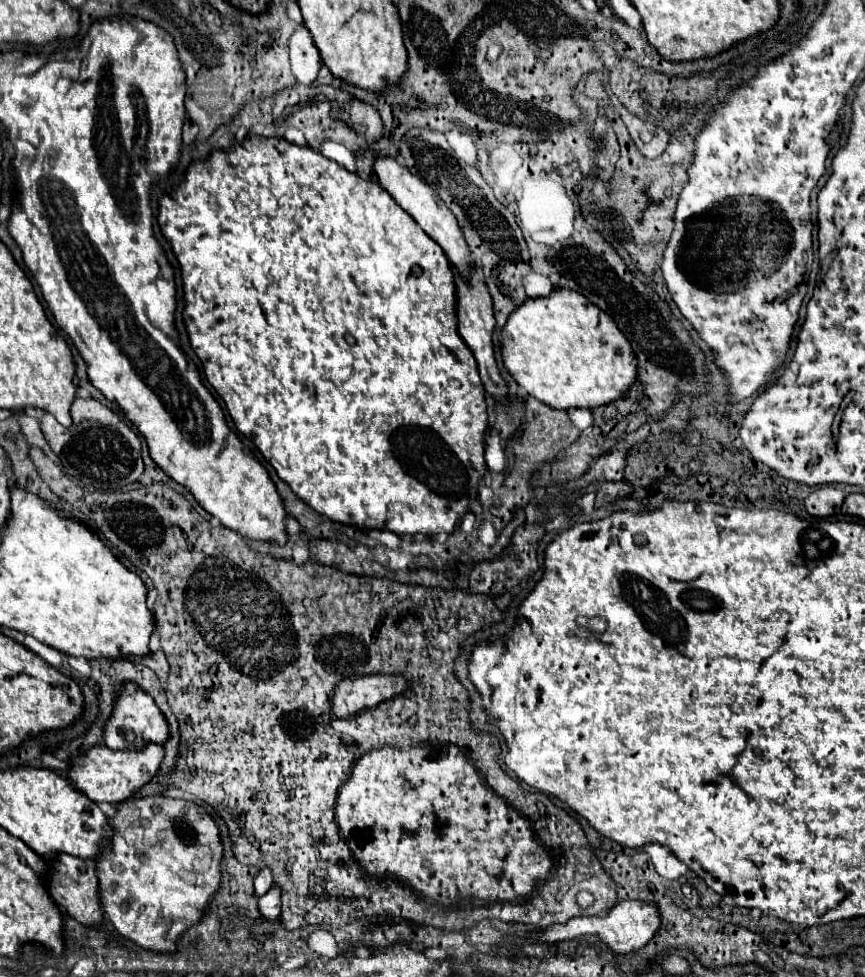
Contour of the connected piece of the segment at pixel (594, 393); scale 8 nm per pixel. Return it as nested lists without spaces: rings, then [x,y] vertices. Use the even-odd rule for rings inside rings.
[[[566,288],[554,290],[554,294],[546,298],[530,298],[514,314],[510,314],[502,330],[502,354],[512,378],[530,396],[548,406],[554,406],[556,410],[594,410],[598,406],[606,406],[624,398],[628,394],[626,390],[630,390],[638,380],[638,360],[616,322],[582,294]]]

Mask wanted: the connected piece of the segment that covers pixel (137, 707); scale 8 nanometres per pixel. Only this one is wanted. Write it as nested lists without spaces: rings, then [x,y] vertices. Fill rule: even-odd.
[[[126,684],[126,688],[120,692],[120,698],[116,702],[114,714],[110,716],[106,728],[104,728],[104,742],[110,750],[144,750],[148,744],[164,746],[170,738],[170,726],[160,712],[160,708],[154,704],[154,700],[138,690],[138,686]]]

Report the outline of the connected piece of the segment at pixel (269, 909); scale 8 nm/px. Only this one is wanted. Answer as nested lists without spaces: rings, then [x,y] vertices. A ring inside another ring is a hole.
[[[272,886],[262,898],[258,898],[258,908],[268,922],[278,922],[280,920],[280,890]]]

